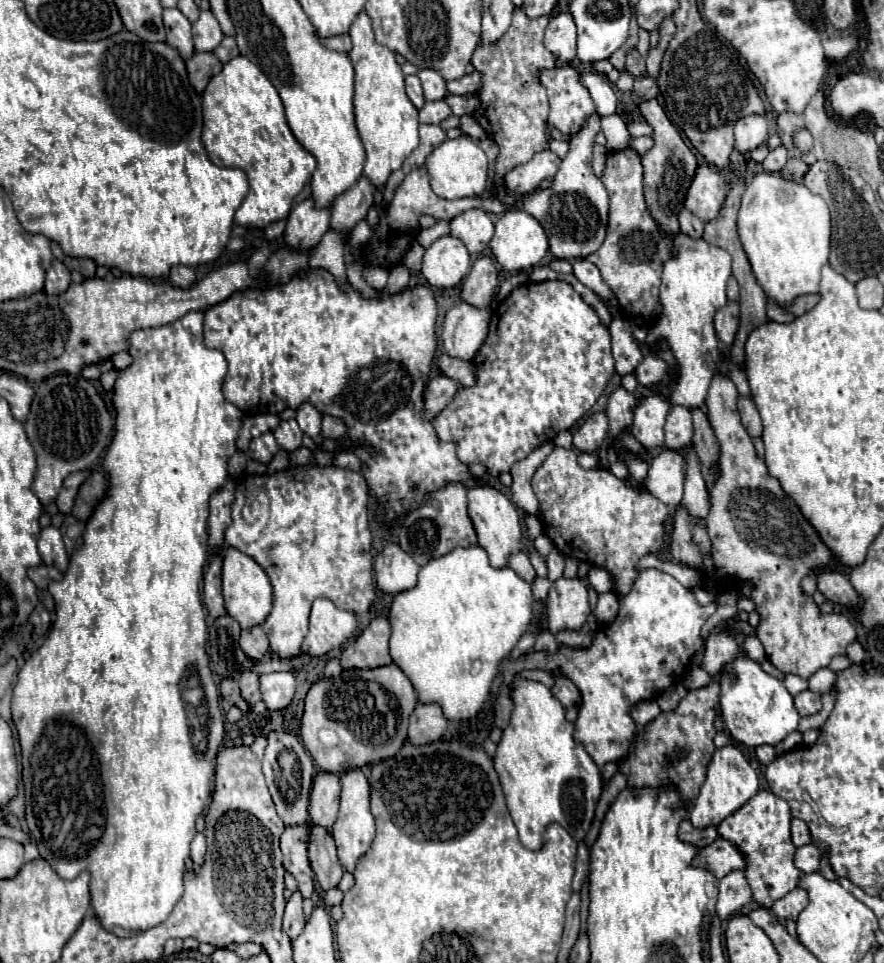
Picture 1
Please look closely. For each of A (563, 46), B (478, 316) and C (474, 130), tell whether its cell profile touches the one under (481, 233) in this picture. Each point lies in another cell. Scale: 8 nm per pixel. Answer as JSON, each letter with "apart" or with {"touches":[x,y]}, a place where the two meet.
{"A":"apart","B":"apart","C":"apart"}

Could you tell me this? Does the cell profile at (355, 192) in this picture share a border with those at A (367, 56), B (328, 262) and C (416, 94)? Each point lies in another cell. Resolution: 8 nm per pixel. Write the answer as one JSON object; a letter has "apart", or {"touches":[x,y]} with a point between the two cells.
{"A":{"touches":[370,180]},"B":{"touches":[339,230]},"C":"apart"}

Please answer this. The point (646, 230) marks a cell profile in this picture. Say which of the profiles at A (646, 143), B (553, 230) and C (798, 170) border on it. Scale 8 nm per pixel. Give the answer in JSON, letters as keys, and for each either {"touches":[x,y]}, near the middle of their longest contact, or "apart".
{"A":{"touches":[634,151]},"B":{"touches":[607,217]},"C":"apart"}

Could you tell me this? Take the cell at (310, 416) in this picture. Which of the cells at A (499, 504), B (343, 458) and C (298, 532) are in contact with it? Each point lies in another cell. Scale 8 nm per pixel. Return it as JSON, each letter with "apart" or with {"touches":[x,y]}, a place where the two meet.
{"A":{"touches":[312,406]},"B":"apart","C":"apart"}

